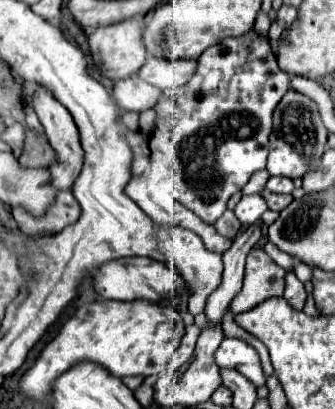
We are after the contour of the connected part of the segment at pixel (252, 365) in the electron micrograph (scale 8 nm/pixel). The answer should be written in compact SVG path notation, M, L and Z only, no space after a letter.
M223 338L221 346L215 352L215 360L221 368L239 370L257 388L263 386L267 380L263 374L263 368L261 368L259 354L253 350L253 346L249 346L247 342L239 340L239 338Z

